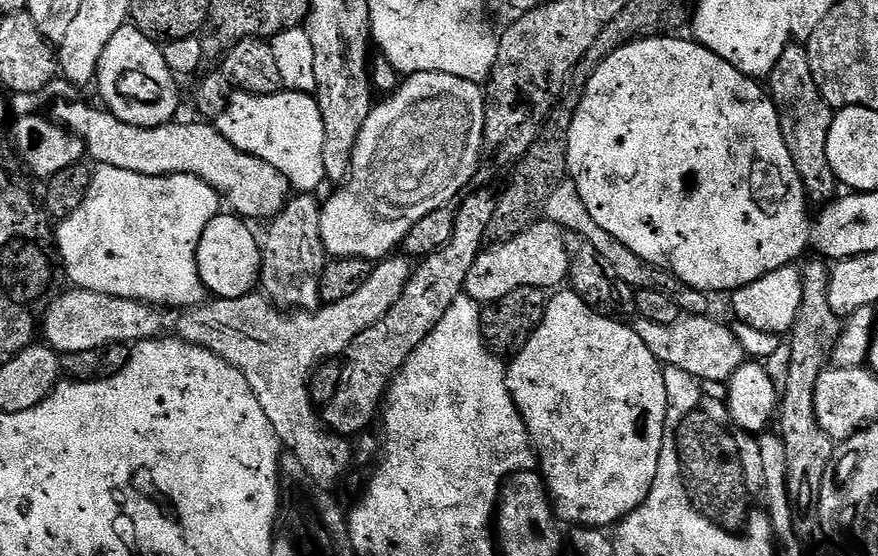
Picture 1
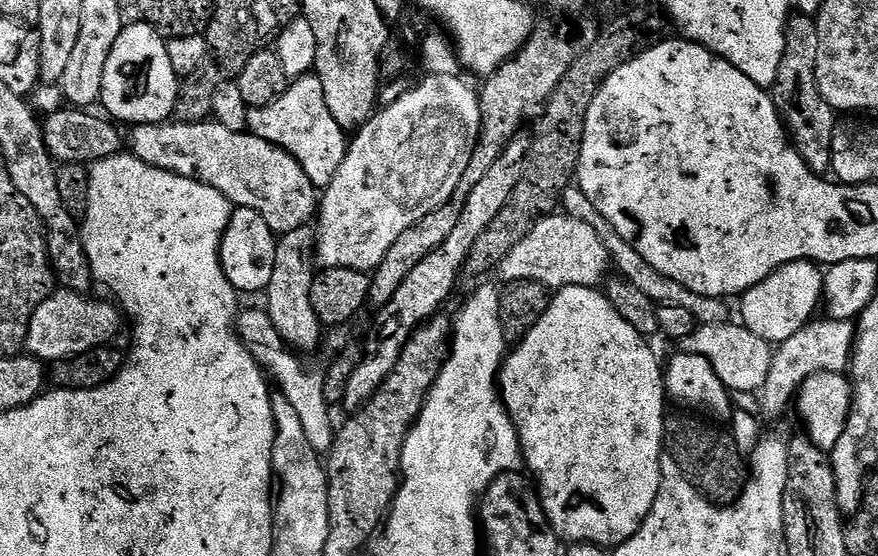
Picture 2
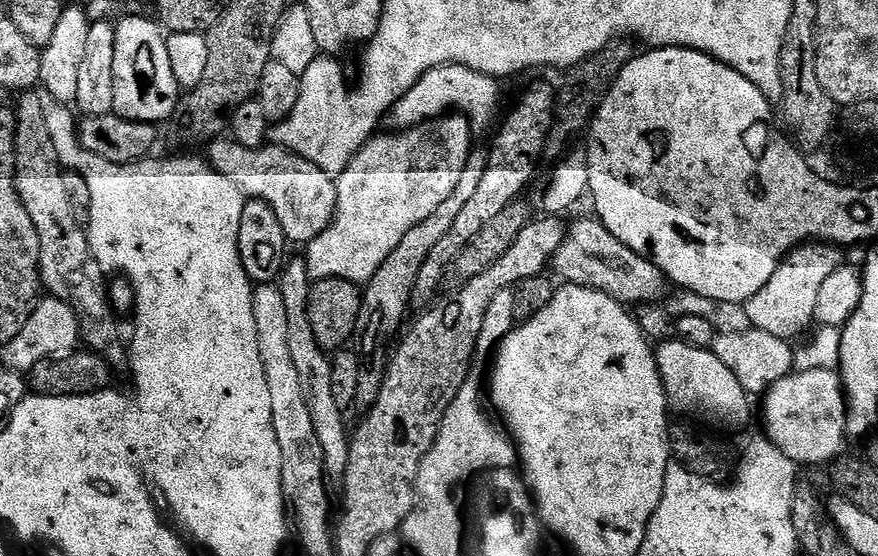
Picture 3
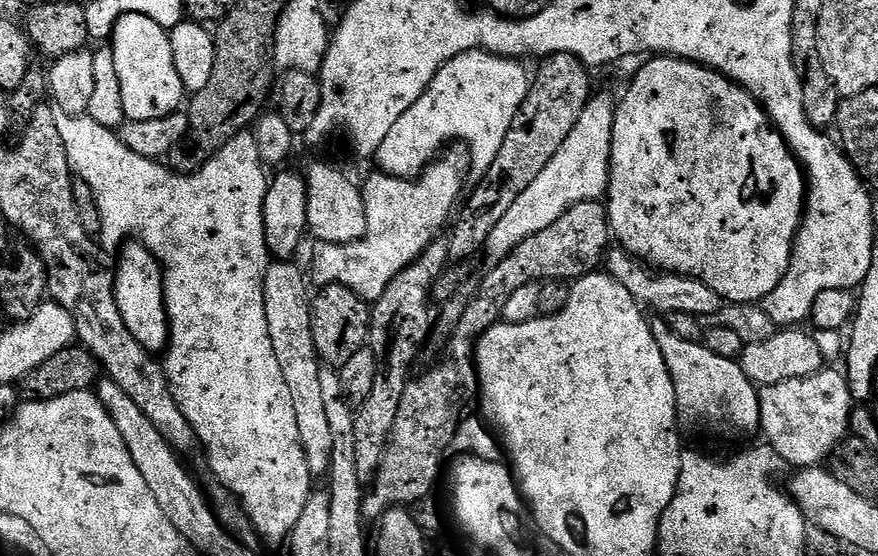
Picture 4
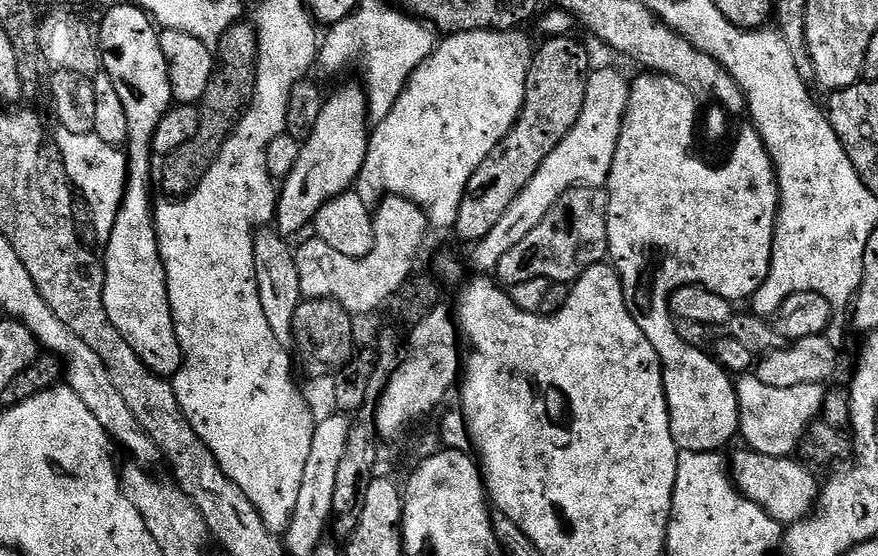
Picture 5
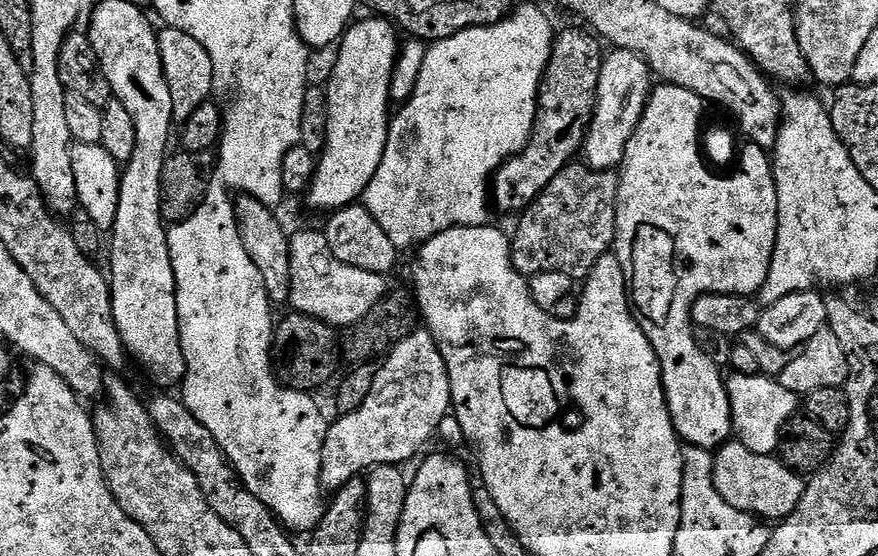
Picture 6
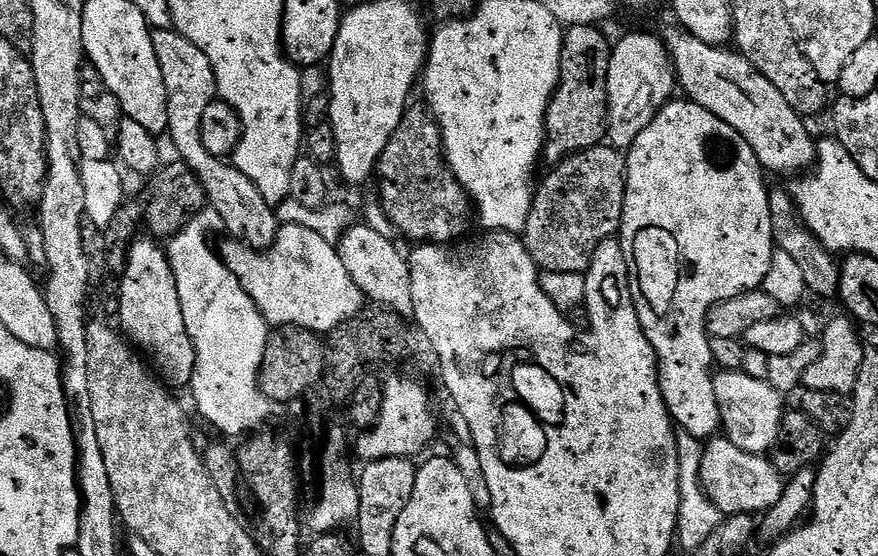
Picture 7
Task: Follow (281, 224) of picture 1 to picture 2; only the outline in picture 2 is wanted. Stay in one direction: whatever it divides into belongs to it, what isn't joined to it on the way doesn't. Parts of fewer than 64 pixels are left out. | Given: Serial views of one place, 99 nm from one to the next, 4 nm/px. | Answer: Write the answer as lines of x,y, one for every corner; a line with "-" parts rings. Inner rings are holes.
306,227
283,233
276,246
274,274
270,277
270,286
266,289
266,311
285,345
300,354
312,352
320,344
322,325
310,298
310,286
314,286
317,271
315,231

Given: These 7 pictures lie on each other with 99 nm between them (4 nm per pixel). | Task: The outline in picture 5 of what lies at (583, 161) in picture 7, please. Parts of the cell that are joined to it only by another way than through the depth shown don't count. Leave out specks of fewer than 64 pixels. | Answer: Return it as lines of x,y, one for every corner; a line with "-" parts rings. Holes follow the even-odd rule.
576,187
562,194
558,198
557,204
542,218
542,222
539,222
538,226
522,239
522,242
502,256
502,260
498,262
494,272
499,283
504,286
525,284
534,278
546,278
555,283
557,280
558,283
568,286
579,280
586,269
601,263
607,256
608,193
603,187

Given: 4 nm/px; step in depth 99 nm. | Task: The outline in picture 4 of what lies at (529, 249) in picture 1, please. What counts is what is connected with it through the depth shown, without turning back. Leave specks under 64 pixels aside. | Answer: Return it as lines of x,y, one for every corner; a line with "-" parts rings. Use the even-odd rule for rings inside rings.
620,250
615,251
607,253
607,275
611,276
613,280
617,280
641,309
649,308
652,312
661,312
661,317
664,318
670,314
686,314
697,318
713,316
721,309
720,295
714,290
710,290
710,286
706,286
701,280
696,280
693,276
678,276
674,272
661,271
657,274
638,263
631,255

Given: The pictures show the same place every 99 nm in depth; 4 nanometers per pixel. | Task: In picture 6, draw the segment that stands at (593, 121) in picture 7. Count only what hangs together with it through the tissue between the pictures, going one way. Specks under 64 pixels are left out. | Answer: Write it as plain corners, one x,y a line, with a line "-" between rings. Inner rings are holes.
572,28
555,37
551,62
540,85
537,117
528,145
519,156
506,161
493,177
492,200
504,212
518,214
529,207
549,182
579,155
594,115
597,80
606,57
604,52
600,53
601,41
582,30

